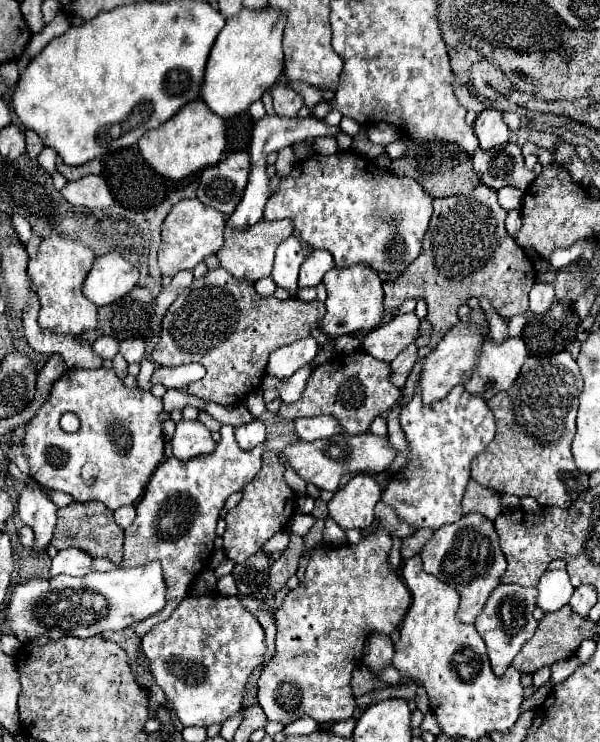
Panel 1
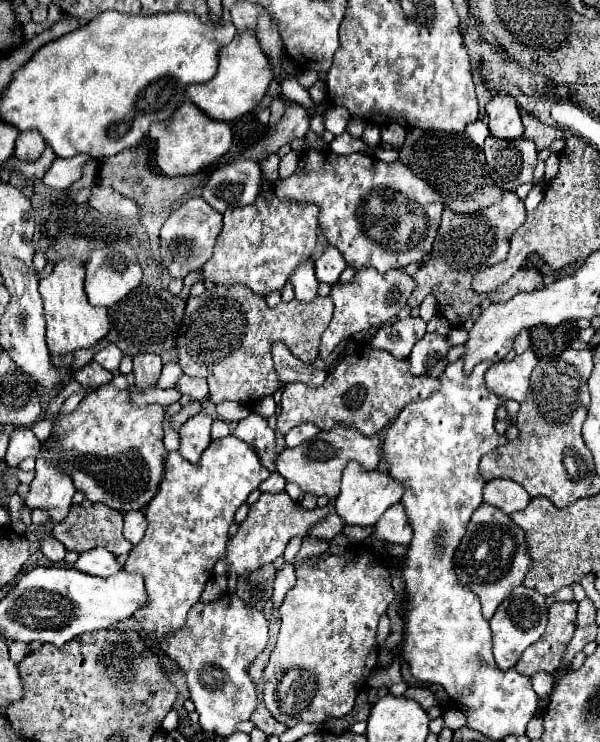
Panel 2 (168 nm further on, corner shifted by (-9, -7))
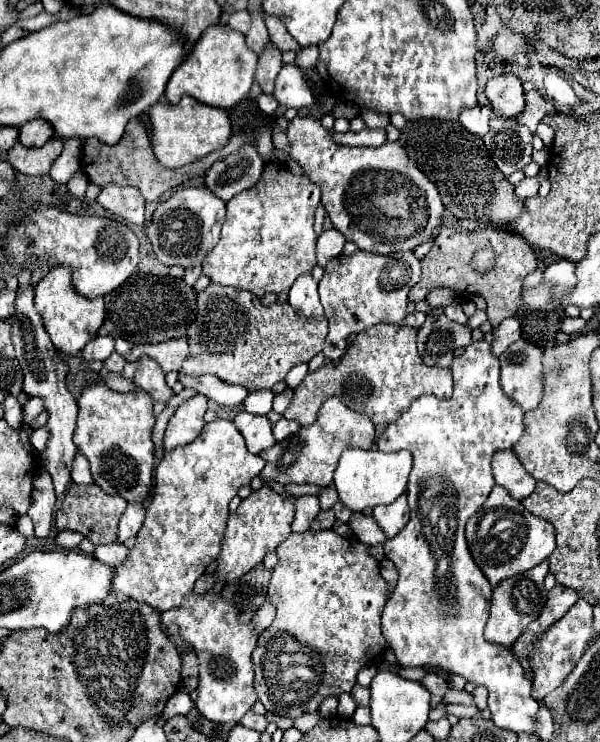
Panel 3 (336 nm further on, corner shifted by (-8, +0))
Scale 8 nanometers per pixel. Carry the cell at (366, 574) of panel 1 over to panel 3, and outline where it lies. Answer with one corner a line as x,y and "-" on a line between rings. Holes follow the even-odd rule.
307,530
303,534
291,534
283,544
279,544
279,548
275,550
277,556
279,556
279,562
277,566
273,568
273,576
269,580
269,586
267,586
267,598
271,600
271,604
275,606
275,618
271,622
269,628
265,628
261,634
259,634
259,640
257,640
257,646
253,650
253,668
255,668
255,692
259,696
259,702
265,706
267,712
271,714
277,714
277,716
289,716
289,718
297,718
301,714
307,714
307,712
315,712
319,708
319,704
327,698
327,696
339,696
343,692
351,692
351,688
355,686
355,676
357,672
369,664
371,658
375,658
381,650
379,648
385,648
385,638
381,634
381,610
391,594
387,582
381,578
379,574
379,562
369,554
369,548
359,542
357,538
341,538
335,530
319,530
319,532
313,532
313,530

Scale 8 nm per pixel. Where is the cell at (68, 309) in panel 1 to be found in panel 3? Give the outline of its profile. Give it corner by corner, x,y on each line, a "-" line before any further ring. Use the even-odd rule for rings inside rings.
65,266
51,268
35,286
35,308
41,314
43,326
53,342
53,346
63,354
77,354
91,338
97,336
105,320
105,306
101,298
89,300
77,294
71,286
71,270

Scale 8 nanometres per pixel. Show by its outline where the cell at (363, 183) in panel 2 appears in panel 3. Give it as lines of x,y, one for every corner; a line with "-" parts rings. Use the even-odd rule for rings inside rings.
295,116
287,130
287,140
289,140
289,156
297,160
303,168
305,174
309,176
311,182
321,186
321,198
323,206
333,222
333,226
345,234
347,240
355,242
361,250
375,252
375,254
391,254
391,252
403,252
403,250
413,250
415,246
423,244
429,240
435,230
443,222
443,202
437,192
437,186
407,158
407,152
399,142
385,142
379,148
367,148
367,146
341,146
333,140
331,130
321,126
319,118
313,116
-
359,196
369,196
369,208
363,210
359,204
-
393,218
401,220
399,230
387,232
389,222

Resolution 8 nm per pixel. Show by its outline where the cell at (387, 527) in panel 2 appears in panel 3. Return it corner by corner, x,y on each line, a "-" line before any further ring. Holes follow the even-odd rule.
401,494
395,502
391,502
387,506
375,506
373,508
373,518
377,520
377,524
381,526
381,530
385,532
387,538
395,536
399,530
403,530
403,526
409,520
407,496

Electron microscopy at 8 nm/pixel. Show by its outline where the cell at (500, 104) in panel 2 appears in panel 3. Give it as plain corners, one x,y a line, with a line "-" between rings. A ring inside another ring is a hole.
501,74
501,76
491,78
487,82
485,94
491,106
505,118
517,116
525,106
523,86
515,74

